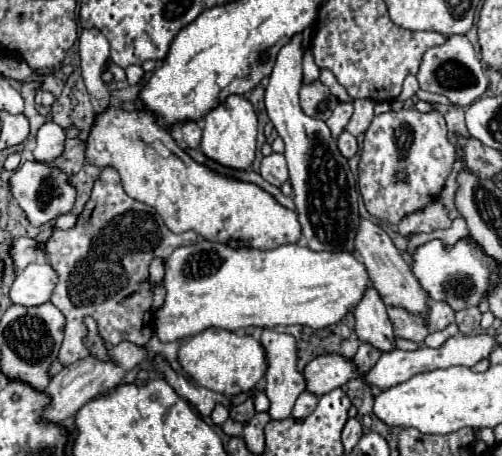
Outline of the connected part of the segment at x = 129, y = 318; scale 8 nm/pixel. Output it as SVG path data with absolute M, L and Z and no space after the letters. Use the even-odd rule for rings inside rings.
M103 167L101 175L97 177L97 181L93 185L91 199L79 213L77 223L71 229L53 227L53 233L51 233L49 241L45 243L47 245L45 259L57 273L57 285L51 295L51 303L65 315L65 321L67 321L65 323L65 339L63 339L63 345L59 351L59 361L63 365L71 365L71 363L87 357L87 349L83 345L83 337L85 337L83 317L85 315L91 315L97 321L99 333L109 345L119 345L121 341L129 341L139 347L147 345L147 341L153 335L153 313L151 313L153 295L145 283L145 279L149 277L149 263L153 257L161 257L165 261L173 253L173 249L177 249L179 245L191 245L191 243L195 243L195 239L197 239L195 231L185 231L179 235L169 231L155 209L125 195L115 167Z

